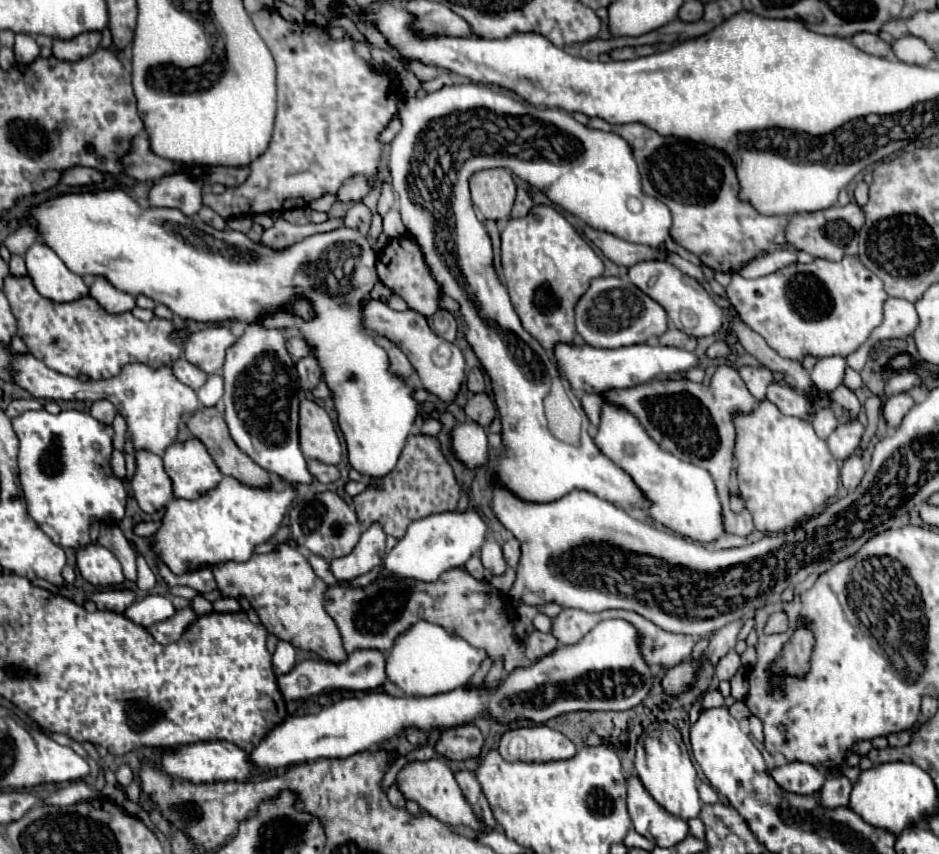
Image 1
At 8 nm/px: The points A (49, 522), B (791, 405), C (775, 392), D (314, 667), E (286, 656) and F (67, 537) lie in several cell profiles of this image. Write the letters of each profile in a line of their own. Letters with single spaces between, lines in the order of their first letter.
A F
B C
D
E

